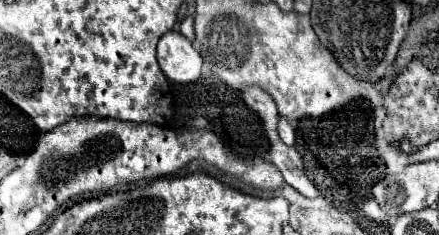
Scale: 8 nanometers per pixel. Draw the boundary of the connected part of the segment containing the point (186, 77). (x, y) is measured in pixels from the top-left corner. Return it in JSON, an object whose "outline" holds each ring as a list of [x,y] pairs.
{"outline":[[[168,31],[158,41],[158,63],[162,73],[176,83],[192,83],[200,77],[202,57],[182,33]]]}

